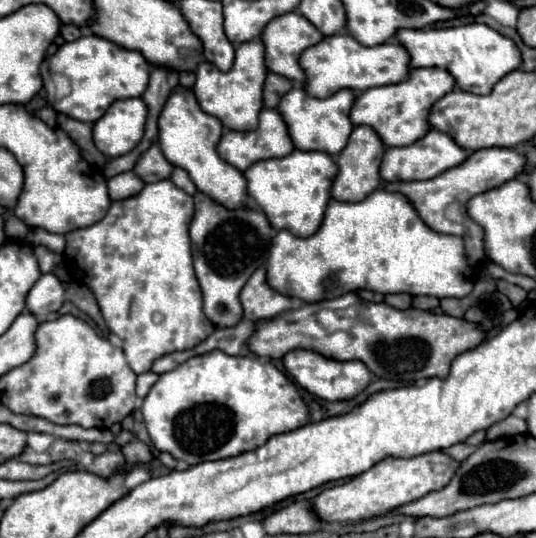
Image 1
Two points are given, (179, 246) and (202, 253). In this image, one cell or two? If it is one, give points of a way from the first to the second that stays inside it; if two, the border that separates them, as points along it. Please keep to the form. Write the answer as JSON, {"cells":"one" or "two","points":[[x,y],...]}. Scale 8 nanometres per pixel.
{"cells":"two","points":[[192,195],[194,198],[194,216],[189,224],[188,233],[191,241],[194,271],[202,290],[203,308]]}

